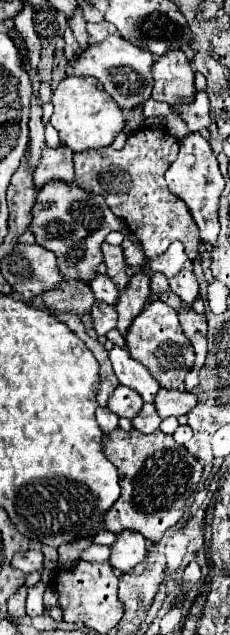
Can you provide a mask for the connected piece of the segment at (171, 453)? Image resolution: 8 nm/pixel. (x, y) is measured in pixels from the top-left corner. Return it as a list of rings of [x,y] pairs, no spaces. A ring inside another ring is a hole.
[[[117,429],[117,431],[111,433],[107,445],[103,447],[103,453],[117,467],[119,483],[121,483],[121,495],[105,515],[107,529],[111,533],[115,533],[115,535],[119,535],[121,531],[137,531],[151,543],[161,541],[165,531],[171,529],[173,525],[177,525],[177,521],[183,517],[187,499],[195,493],[197,483],[199,483],[199,479],[203,475],[201,463],[185,447],[177,445],[173,435],[165,435],[161,429],[157,429],[157,431],[149,433],[149,435],[141,433],[137,429],[131,429],[131,431]]]

